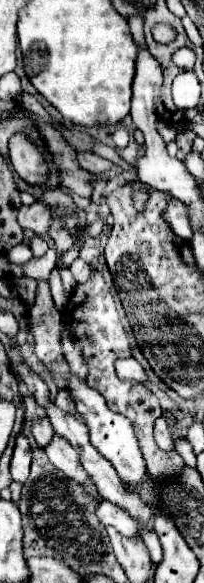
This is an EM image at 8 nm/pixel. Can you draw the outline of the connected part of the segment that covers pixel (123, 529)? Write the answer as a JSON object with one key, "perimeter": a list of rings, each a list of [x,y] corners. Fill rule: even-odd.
{"perimeter":[[[101,500],[101,504],[97,504],[97,508],[95,508],[95,514],[97,514],[97,518],[103,522],[103,526],[113,526],[113,528],[117,528],[121,534],[131,536],[131,538],[137,538],[137,536],[139,536],[139,534],[137,534],[137,524],[135,524],[135,520],[133,520],[127,512],[123,512],[123,510],[119,510],[117,506],[113,506],[111,502]]]}

